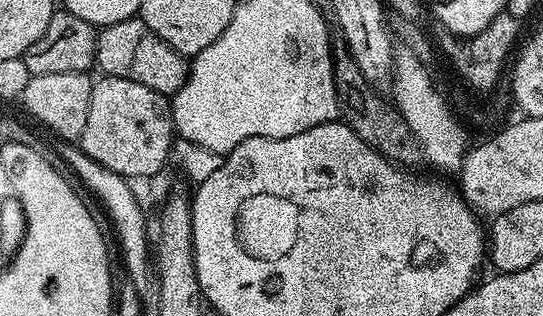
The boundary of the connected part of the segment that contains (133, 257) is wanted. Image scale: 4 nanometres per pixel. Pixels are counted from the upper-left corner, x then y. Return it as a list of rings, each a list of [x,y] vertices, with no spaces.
[[[72,144],[67,148],[69,150],[61,152],[61,158],[74,170],[81,182],[97,194],[106,208],[120,242],[122,258],[127,270],[127,279],[133,282],[134,289],[137,290],[140,296],[145,295],[149,284],[150,287],[152,284],[152,262],[151,259],[150,262],[148,260],[148,236],[146,234],[144,214],[133,190],[129,186],[131,183],[125,177],[100,166],[94,159],[88,158],[79,145]]]

